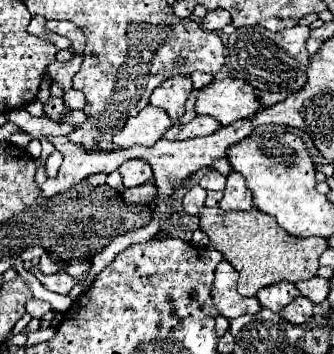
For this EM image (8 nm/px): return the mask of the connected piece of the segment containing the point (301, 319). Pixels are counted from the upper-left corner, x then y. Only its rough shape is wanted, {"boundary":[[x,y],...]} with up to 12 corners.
{"boundary":[[305,297],[293,299],[281,319],[303,325],[313,317],[313,303]]}

